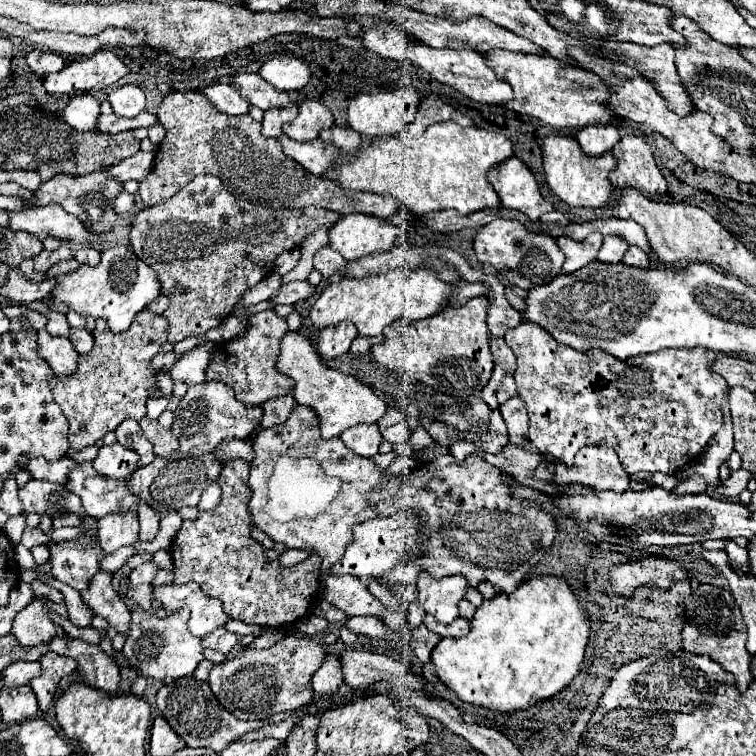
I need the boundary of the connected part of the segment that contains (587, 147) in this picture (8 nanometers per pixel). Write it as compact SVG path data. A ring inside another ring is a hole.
M607 123L607 125L587 125L587 127L579 129L575 137L577 137L581 149L591 157L599 157L599 155L611 151L613 145L621 139L617 127L611 125L611 123Z

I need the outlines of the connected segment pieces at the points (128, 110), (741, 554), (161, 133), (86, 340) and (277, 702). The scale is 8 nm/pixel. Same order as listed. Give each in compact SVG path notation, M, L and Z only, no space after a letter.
M123 85L109 91L113 111L121 117L135 117L145 109L145 93L135 85Z
M725 539L725 551L727 551L727 555L729 555L733 565L747 565L749 563L745 549L739 547L733 539Z
M155 121L155 123L149 127L149 139L151 139L155 145L159 145L159 143L165 139L165 135L167 135L167 129L165 129L159 121Z
M73 329L71 333L73 335L69 339L75 345L79 355L85 355L85 353L89 353L93 349L93 337L91 337L91 333L87 329Z
M287 635L269 649L245 649L235 659L215 665L209 673L209 685L219 703L237 719L265 719L275 713L293 711L313 699L311 677L325 655L325 647L319 641Z

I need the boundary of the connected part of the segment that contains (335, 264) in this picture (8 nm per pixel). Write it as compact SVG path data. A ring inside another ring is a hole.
M329 245L321 247L317 253L315 253L315 269L323 275L323 277L335 277L339 269L345 269L347 267L347 261L335 251L331 249Z

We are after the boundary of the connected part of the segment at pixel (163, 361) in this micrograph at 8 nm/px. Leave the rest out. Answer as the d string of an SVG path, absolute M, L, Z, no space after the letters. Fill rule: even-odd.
M169 351L169 353L161 353L159 357L153 359L153 365L159 369L159 371L169 371L175 361L181 357L181 353L175 353L175 351Z

